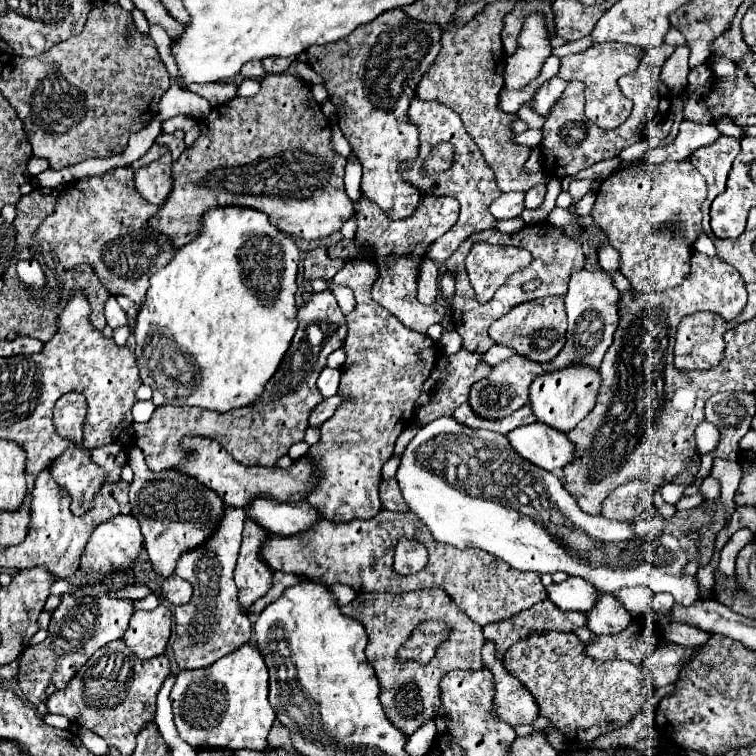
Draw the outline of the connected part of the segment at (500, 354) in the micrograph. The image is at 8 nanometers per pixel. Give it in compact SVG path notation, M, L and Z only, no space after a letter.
M494 345L483 356L483 360L491 366L495 366L507 358L510 358L516 354L516 352L505 346Z

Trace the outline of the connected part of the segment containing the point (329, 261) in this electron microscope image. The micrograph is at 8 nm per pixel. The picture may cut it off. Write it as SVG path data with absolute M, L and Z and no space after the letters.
M315 248L315 250L307 252L303 266L305 266L307 280L315 280L315 278L325 280L325 278L333 278L337 274L337 270L343 268L343 260L329 258L325 248Z

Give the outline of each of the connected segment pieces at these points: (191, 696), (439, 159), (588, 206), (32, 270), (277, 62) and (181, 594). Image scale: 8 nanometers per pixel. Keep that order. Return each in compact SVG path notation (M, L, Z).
M243 644L207 668L179 672L169 700L177 732L193 748L265 750L267 734L275 720L267 694L269 674L263 656L251 644Z
M449 142L437 144L437 148L433 148L433 154L429 154L429 158L423 162L423 172L433 176L449 170L453 164L453 152L455 152L453 144Z
M594 192L587 193L580 201L574 204L573 210L576 211L580 217L590 214L596 200Z
M35 258L17 262L17 272L19 272L19 278L23 284L27 284L35 290L41 290L45 286L45 272Z
M263 58L263 66L269 74L281 74L289 68L295 58Z
M173 576L173 578L165 578L163 580L163 586L161 586L161 594L171 602L171 604L185 604L189 602L191 594L193 594L193 588L189 582L185 582L183 578L179 576Z

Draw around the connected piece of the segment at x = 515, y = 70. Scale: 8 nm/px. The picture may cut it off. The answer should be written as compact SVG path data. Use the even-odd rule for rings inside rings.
M531 12L525 16L525 28L517 38L517 50L505 62L505 88L519 90L535 80L541 72L541 66L551 56L549 30L545 16L541 12Z

